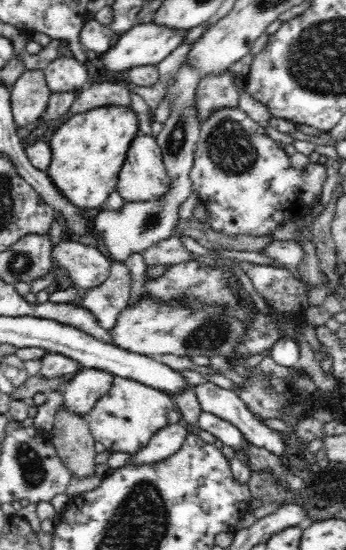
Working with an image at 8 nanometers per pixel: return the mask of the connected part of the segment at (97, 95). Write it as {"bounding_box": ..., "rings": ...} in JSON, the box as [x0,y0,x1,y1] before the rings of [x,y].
{"bounding_box":[51,82,133,129],"rings":[[[109,82],[96,83],[83,88],[71,109],[63,117],[51,121],[51,124],[55,129],[67,121],[69,116],[91,111],[97,107],[131,107],[131,105],[133,105],[133,99],[125,86]]]}

